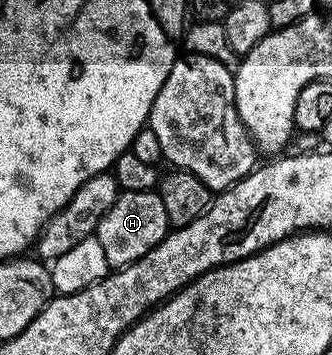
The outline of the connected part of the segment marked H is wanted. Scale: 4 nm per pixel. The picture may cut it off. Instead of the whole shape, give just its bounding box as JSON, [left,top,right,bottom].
[94,191,169,270]

